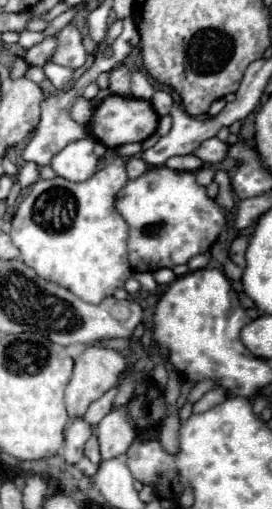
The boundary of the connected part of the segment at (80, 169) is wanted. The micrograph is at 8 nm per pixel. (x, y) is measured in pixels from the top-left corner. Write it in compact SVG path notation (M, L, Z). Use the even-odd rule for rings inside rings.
M89 138L71 142L65 146L51 162L51 168L57 176L71 180L71 182L83 182L91 178L97 172L99 158L93 152L95 142Z

